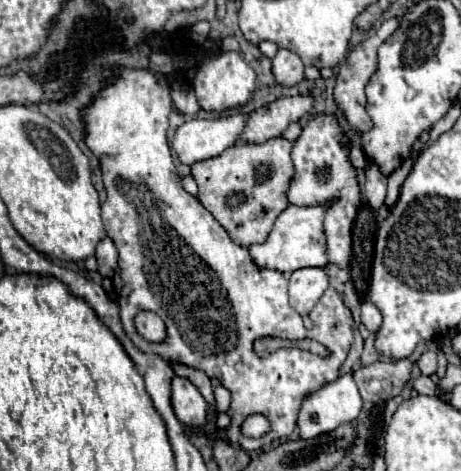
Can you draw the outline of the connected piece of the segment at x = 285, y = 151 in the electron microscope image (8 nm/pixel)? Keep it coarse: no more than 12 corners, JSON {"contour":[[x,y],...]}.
{"contour":[[290,141],[192,165],[198,201],[234,243],[262,243],[288,207]]}

